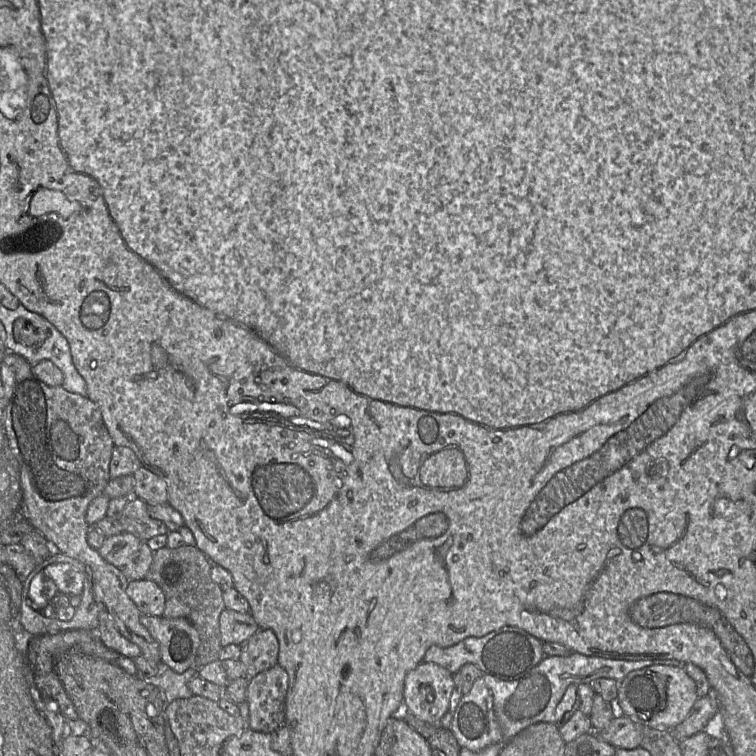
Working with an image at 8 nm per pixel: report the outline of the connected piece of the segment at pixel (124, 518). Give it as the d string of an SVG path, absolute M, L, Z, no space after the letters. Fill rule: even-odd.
M135 496L128 498L118 522L123 526L124 531L133 534L142 542L158 535L167 535L169 532L162 521L148 513L147 504Z

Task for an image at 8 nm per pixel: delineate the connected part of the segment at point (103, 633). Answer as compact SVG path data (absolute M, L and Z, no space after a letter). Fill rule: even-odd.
M106 609L99 613L98 622L96 634L107 648L133 660L142 655L141 649L120 633Z

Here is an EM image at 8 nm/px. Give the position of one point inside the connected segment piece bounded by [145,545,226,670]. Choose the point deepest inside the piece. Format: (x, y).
(184, 574)

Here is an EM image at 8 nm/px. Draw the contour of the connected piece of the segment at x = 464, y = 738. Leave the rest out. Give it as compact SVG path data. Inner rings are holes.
M482 676L475 680L471 690L461 697L453 712L449 729L459 746L471 751L480 751L491 744L503 741L502 729L493 708L493 697Z

